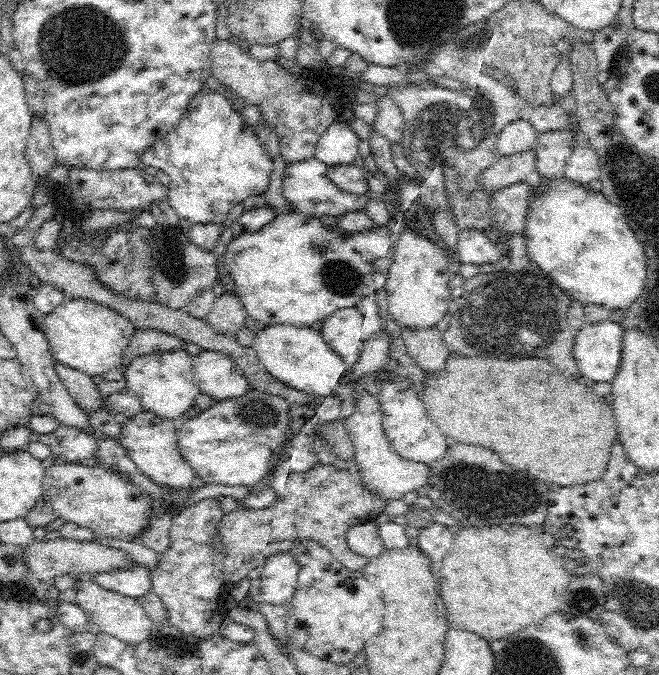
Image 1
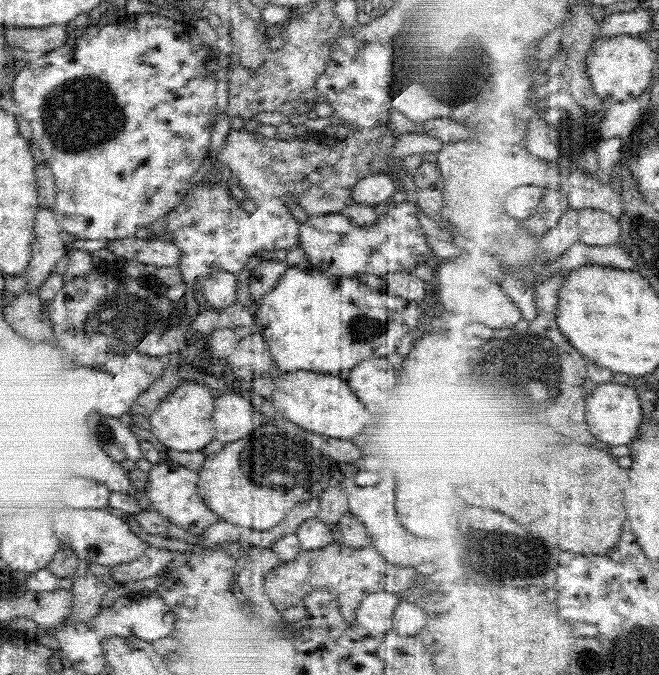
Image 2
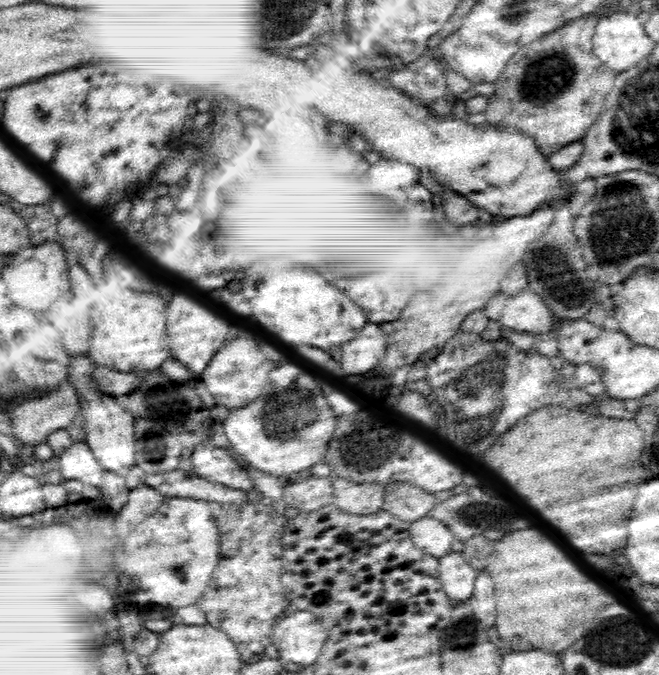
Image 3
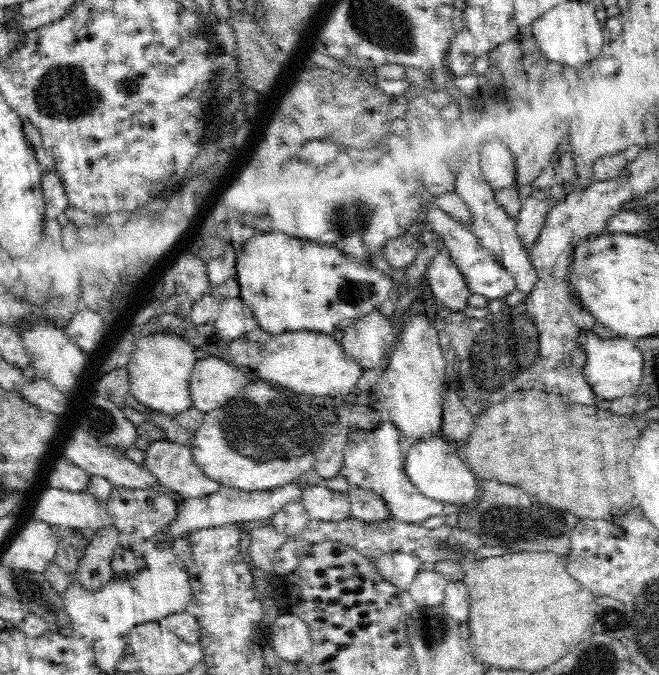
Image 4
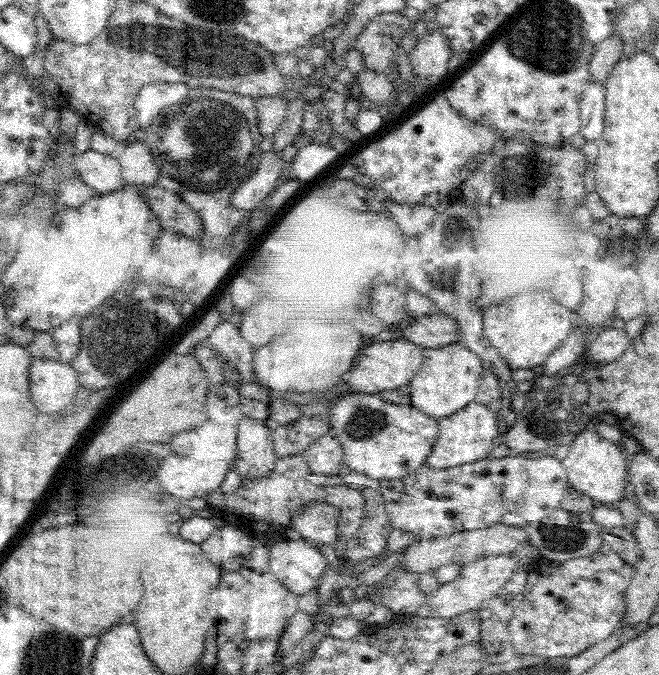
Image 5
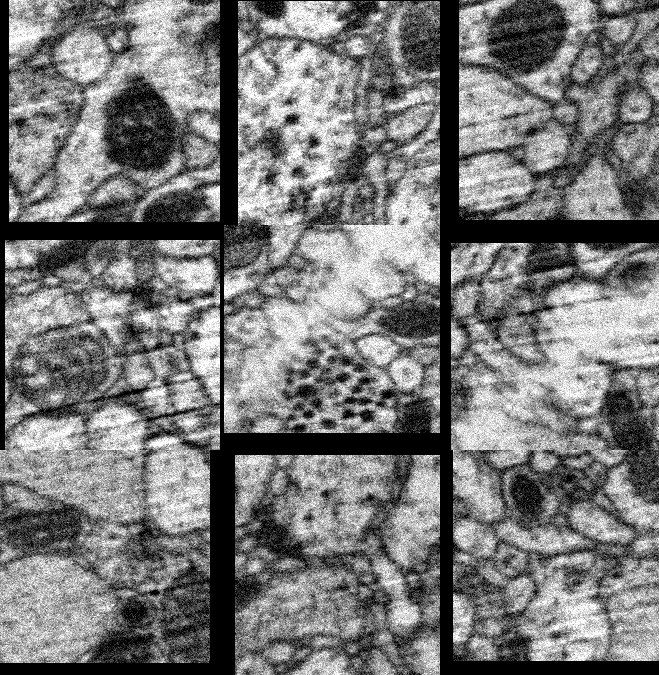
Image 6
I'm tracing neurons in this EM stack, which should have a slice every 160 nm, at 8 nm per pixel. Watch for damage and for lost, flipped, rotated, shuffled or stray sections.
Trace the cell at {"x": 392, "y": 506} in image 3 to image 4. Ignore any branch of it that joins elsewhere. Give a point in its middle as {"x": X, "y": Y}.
{"x": 366, "y": 506}

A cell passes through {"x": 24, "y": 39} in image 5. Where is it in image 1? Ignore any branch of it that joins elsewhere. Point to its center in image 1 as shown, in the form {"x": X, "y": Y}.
{"x": 650, "y": 12}

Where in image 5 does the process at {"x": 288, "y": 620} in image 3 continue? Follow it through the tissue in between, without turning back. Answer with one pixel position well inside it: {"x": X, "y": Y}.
{"x": 297, "y": 563}

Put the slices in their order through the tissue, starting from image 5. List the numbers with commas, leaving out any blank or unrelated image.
5, 1, 2, 4, 6, 3

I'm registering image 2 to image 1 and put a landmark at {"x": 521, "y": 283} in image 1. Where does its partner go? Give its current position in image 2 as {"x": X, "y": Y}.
{"x": 532, "y": 347}

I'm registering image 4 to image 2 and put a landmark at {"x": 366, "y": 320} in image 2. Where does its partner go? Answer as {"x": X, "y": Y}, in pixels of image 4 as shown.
{"x": 347, "y": 281}

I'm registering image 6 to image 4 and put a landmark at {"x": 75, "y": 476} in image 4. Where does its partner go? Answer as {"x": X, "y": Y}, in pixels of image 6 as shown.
{"x": 492, "y": 541}

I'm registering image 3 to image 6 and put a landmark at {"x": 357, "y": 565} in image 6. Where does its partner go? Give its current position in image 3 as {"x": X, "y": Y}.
{"x": 433, "y": 79}

